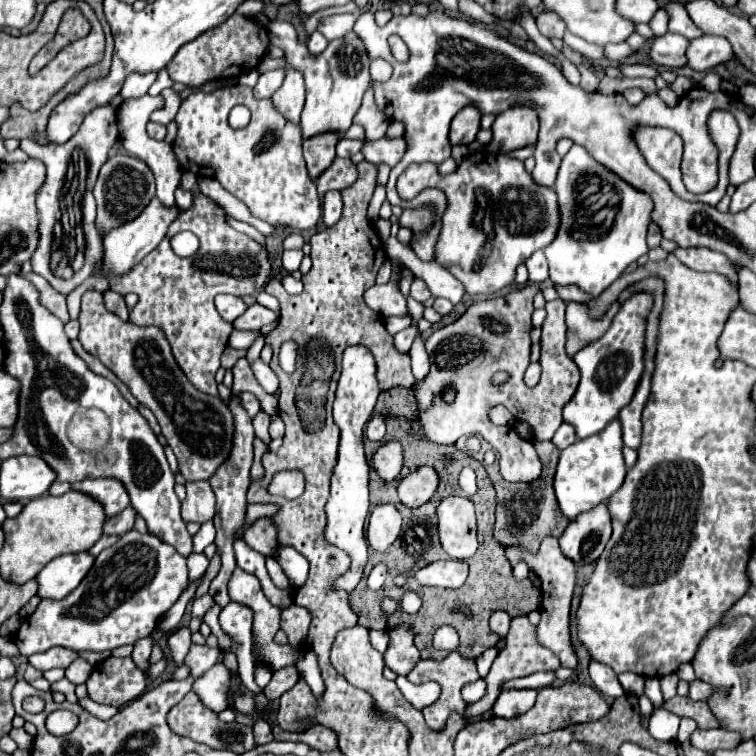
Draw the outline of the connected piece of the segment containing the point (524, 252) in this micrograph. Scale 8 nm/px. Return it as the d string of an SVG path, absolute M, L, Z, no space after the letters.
M476 151L446 177L438 175L434 163L408 167L408 171L398 177L396 185L402 199L414 199L426 187L440 189L446 195L448 207L442 215L434 261L448 267L468 295L490 295L512 285L516 267L534 251L544 249L556 235L560 221L556 193L554 189L536 185L520 159Z

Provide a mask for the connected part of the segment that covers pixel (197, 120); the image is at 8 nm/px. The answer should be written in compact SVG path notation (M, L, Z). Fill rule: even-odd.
M232 85L226 89L218 89L214 93L194 93L186 101L182 101L174 120L178 131L172 149L182 169L192 171L196 177L218 179L226 191L230 191L234 197L238 197L248 205L254 217L264 219L270 225L284 223L298 229L310 229L318 223L322 213L320 199L302 157L300 127L294 123L288 123L280 113L276 113L270 99L254 99L252 87L246 87L246 85ZM236 105L246 105L252 111L252 119L248 127L238 131L234 131L228 125L228 113Z

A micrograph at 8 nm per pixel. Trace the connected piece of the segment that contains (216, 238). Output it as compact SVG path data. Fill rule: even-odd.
M198 191L198 193L194 193L192 207L180 211L176 221L168 227L168 235L162 239L162 243L150 255L146 255L146 259L142 259L128 275L124 275L122 279L116 279L112 283L112 291L136 293L138 303L130 311L130 321L136 323L138 327L158 327L166 335L166 339L172 347L172 355L174 355L178 367L188 377L188 381L198 391L204 391L206 395L218 397L214 375L220 367L220 355L228 343L228 337L232 333L233 326L224 321L216 311L214 297L218 293L254 295L256 291L260 291L270 281L270 277L272 277L272 265L270 265L270 255L268 255L266 245L260 245L260 243L256 243L256 239L234 231L226 223L226 211L218 203L214 203L210 197L206 197L204 193ZM180 231L192 231L200 239L200 249L192 257L178 257L170 247L172 235L176 235Z

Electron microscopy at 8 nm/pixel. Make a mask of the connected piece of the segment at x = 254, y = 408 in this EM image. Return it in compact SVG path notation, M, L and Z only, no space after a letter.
M240 393L240 395L238 395L238 399L240 399L240 405L248 411L248 415L250 415L250 417L254 417L254 415L260 411L258 399L256 399L252 393Z

